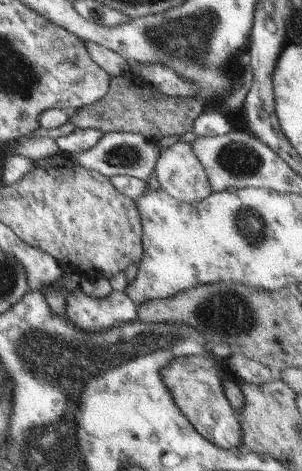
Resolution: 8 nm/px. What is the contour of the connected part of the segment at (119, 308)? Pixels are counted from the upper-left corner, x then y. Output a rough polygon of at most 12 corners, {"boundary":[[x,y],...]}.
{"boundary":[[116,290],[93,299],[68,296],[67,319],[87,334],[137,320],[136,306]]}

